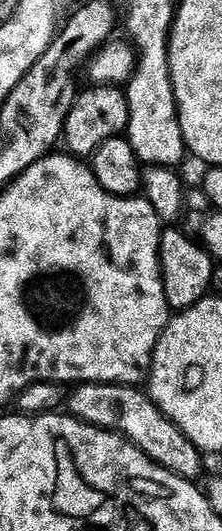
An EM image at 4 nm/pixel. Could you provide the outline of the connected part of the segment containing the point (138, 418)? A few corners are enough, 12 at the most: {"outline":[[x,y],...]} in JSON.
{"outline":[[82,384],[80,422],[129,438],[151,460],[197,479],[202,458],[145,393]]}

